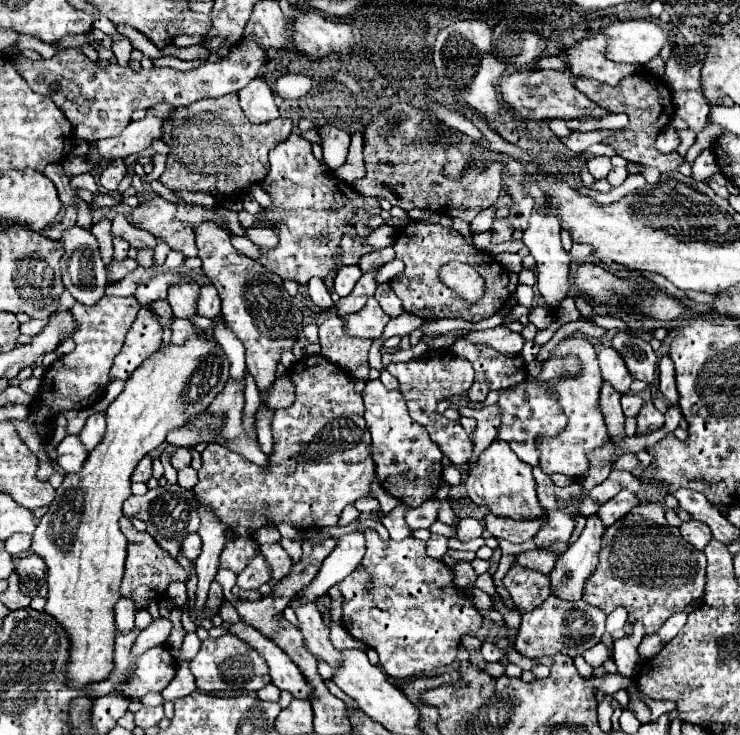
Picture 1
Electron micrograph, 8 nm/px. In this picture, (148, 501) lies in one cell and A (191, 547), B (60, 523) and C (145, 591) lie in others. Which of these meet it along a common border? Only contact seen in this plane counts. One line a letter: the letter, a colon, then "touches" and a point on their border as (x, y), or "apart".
A: touches (186, 536)
B: touches (122, 504)
C: touches (160, 545)

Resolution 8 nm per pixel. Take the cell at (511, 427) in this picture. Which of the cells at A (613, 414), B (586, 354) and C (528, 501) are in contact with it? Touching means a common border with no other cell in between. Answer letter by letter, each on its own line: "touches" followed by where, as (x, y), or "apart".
A: apart
B: touches (560, 431)
C: touches (513, 452)

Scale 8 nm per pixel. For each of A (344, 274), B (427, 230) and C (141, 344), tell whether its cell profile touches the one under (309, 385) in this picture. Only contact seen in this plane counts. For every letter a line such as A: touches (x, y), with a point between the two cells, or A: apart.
A: apart
B: apart
C: apart

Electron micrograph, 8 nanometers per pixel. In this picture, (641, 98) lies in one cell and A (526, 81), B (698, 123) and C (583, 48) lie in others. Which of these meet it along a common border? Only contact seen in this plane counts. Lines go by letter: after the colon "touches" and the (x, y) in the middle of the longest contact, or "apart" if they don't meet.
A: touches (588, 98)
B: touches (673, 103)
C: touches (606, 83)

